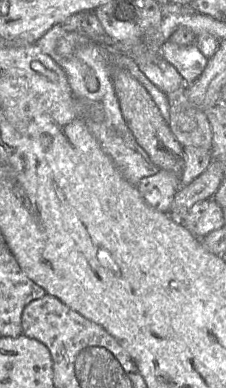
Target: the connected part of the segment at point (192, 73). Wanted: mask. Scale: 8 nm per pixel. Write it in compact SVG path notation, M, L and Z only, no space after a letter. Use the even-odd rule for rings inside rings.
M170 39L161 45L160 54L189 84L203 73L209 60L195 44L184 46Z

